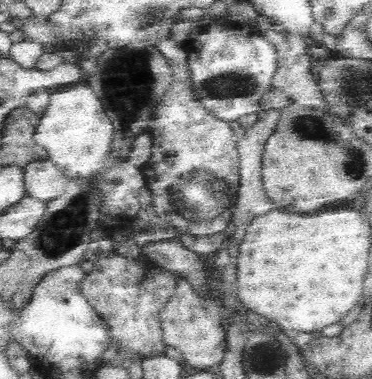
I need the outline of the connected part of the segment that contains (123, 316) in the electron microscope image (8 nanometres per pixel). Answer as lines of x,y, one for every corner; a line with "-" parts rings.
115,252
99,254
91,272
84,276
79,290
87,298
87,301
109,326
111,345
123,346
121,350
131,349
145,358
163,355
167,346
162,341
162,328
160,323
160,311
165,303
174,294
176,288
176,275
167,273
162,267
146,259
144,255
119,255

